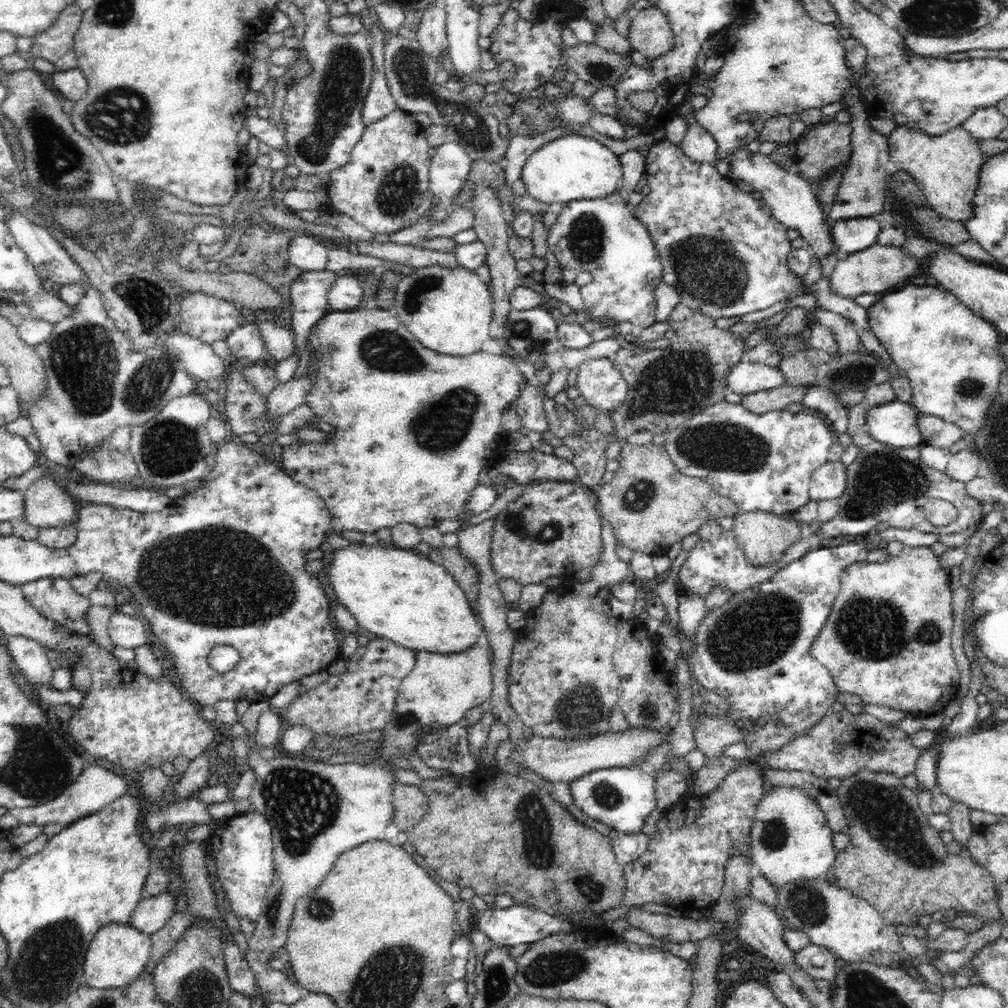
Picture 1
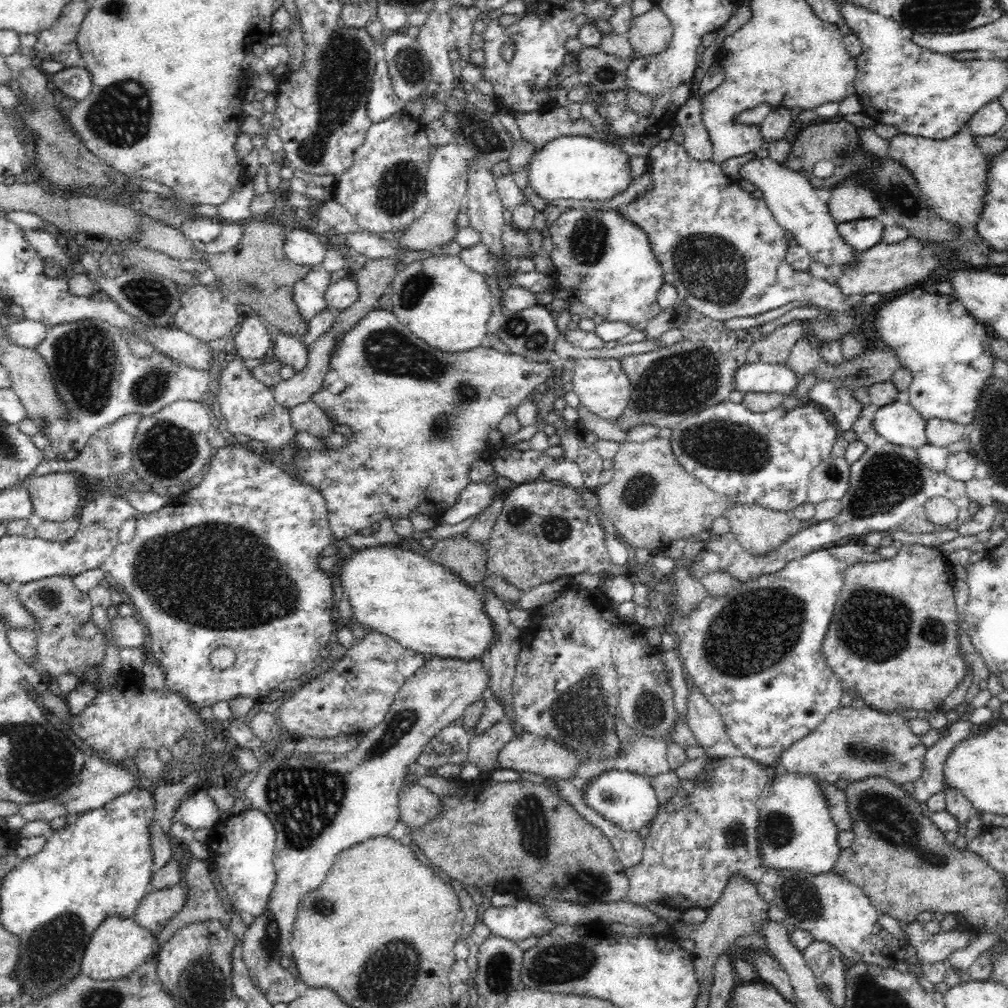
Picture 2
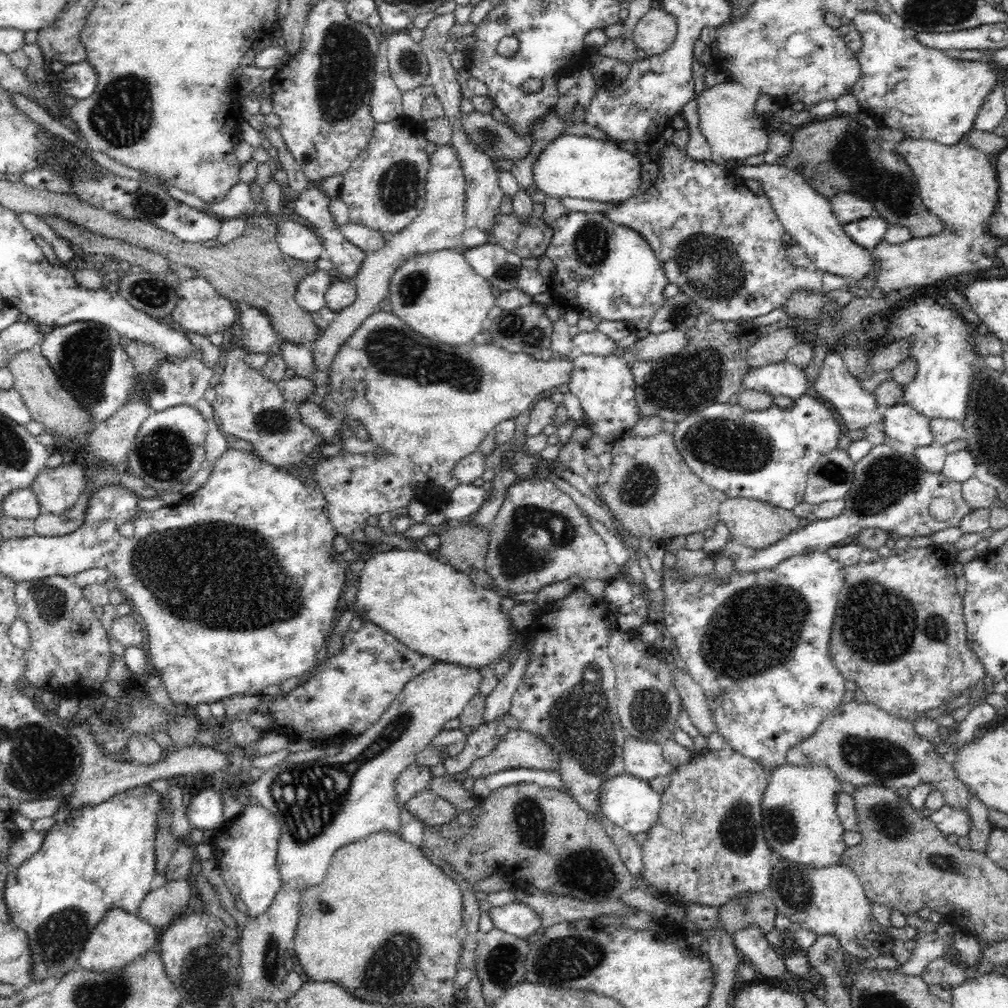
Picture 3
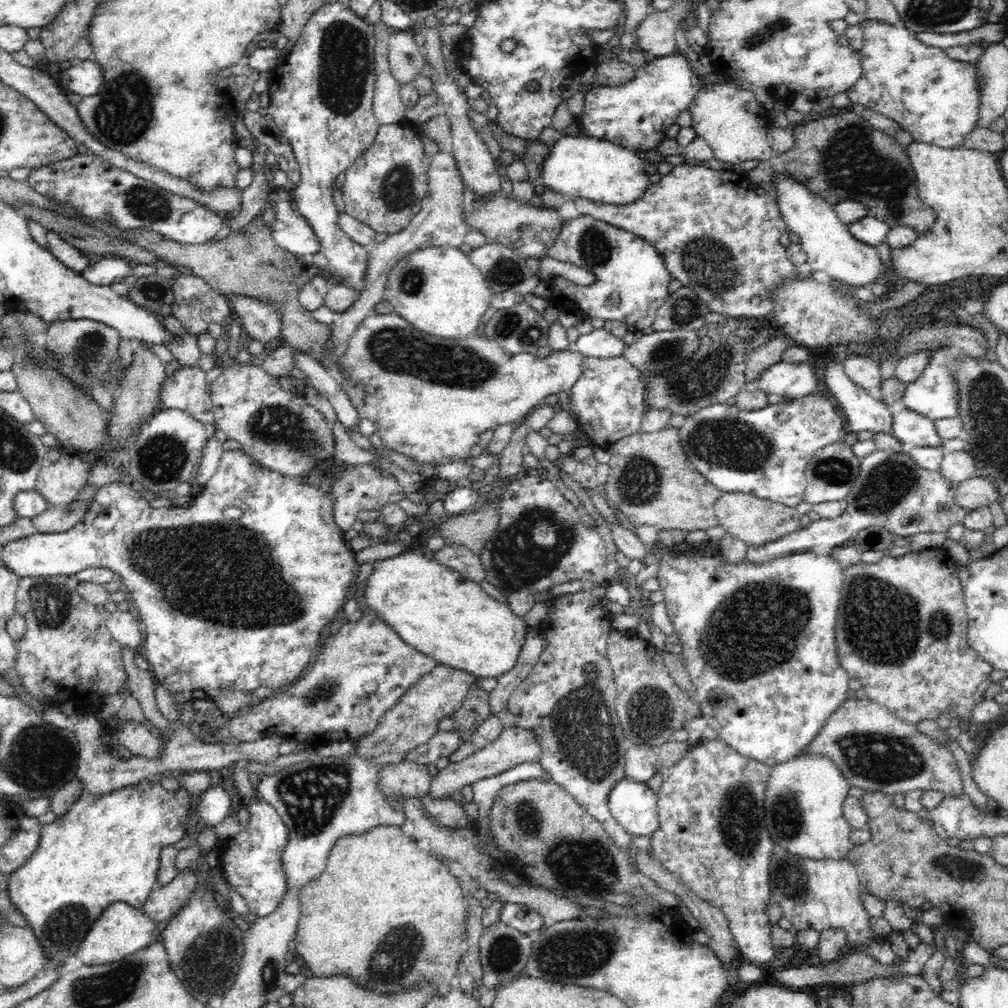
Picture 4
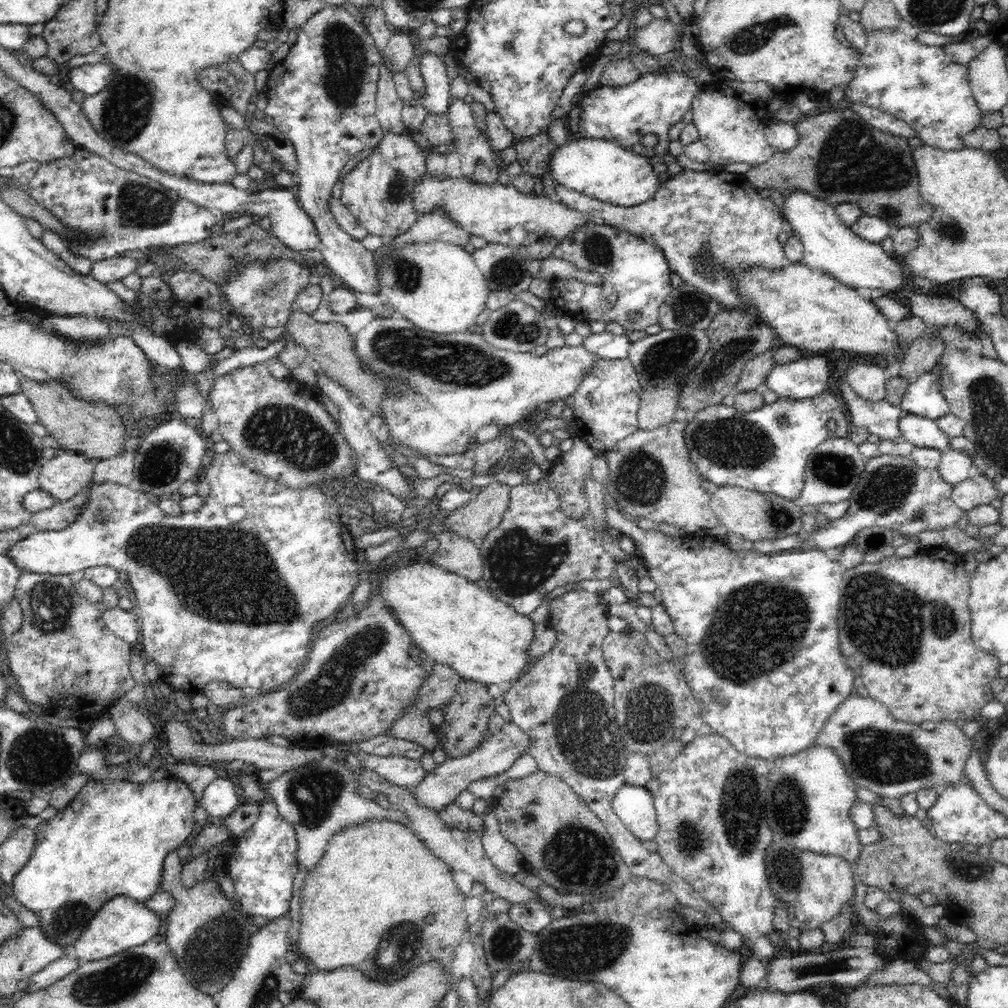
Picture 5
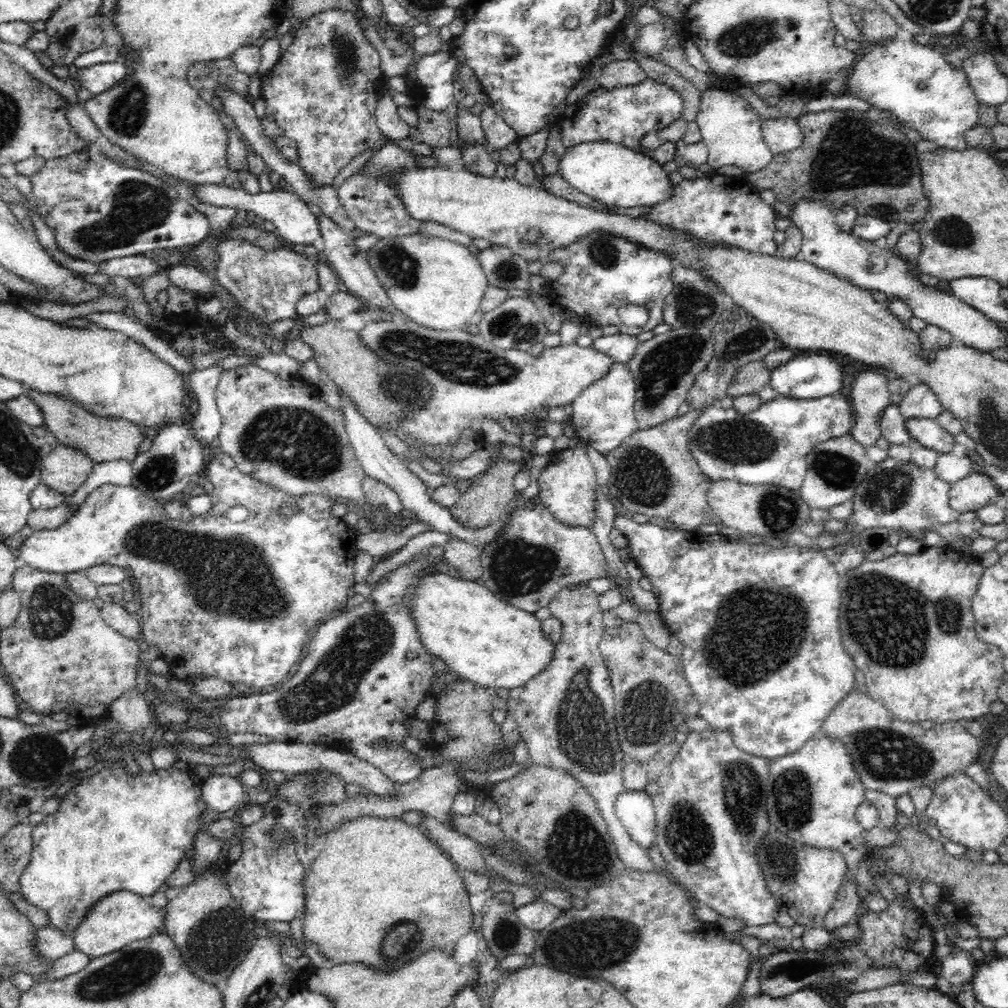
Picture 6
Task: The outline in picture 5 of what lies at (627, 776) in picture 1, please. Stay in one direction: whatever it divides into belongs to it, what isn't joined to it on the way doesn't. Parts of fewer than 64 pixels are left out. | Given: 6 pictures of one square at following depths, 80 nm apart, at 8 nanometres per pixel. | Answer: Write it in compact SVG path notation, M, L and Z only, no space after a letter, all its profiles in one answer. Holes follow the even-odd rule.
M624 783L614 795L616 816L639 841L653 840L658 832L654 795L645 786Z

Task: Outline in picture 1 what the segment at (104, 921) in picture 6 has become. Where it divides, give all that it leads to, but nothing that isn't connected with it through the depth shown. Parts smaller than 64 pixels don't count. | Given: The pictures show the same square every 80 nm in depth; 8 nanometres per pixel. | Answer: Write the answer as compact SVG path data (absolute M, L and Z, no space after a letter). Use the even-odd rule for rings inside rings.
M107 923L90 941L83 962L83 982L94 989L126 987L145 970L151 951L151 936L130 924Z

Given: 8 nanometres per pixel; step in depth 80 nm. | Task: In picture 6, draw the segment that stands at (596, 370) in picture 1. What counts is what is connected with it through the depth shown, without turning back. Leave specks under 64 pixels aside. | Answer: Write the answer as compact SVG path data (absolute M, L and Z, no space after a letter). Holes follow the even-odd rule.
M616 362L614 369L604 381L586 389L568 409L572 415L570 424L576 431L578 439L603 456L621 446L628 436L639 429L634 411L636 392L636 380L629 370L629 365Z

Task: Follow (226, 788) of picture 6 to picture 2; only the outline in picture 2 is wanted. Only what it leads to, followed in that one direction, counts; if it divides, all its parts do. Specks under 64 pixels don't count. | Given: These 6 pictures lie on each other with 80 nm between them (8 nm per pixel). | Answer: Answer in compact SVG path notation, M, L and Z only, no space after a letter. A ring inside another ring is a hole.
M198 790L193 796L182 799L171 818L172 822L182 822L191 826L193 830L213 830L221 820L223 818L220 817L219 808L212 802L206 790Z

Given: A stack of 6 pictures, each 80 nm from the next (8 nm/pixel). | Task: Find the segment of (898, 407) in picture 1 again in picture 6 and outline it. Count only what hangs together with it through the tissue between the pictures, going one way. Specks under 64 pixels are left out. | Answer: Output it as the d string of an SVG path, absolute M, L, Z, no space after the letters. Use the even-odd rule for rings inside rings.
M914 419L904 422L912 439L923 448L932 448L939 454L948 454L955 445L954 436L944 430L935 419Z

